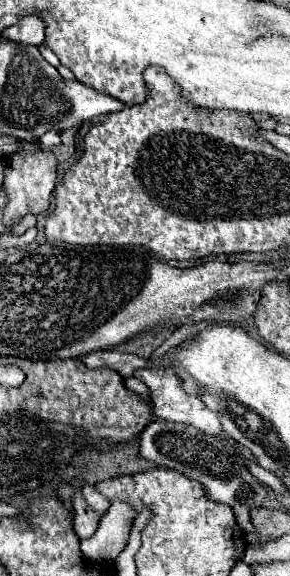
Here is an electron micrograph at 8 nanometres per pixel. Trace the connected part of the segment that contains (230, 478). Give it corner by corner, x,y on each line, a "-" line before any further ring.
161,420
151,422
141,432
139,444
141,444
141,448
139,448
141,458
151,460
157,466
181,472
191,480
197,480
199,484
203,484
209,500
213,500
217,504
231,506
235,512
235,520
245,534
245,542
249,546
257,542
257,532
255,532
255,526
251,522
249,510
259,508
263,504
267,490
263,484
259,484
251,476
251,472
247,468
249,460
241,452
237,452
235,446
231,446
227,440
223,440
219,436
203,434
193,426
175,424
175,422
161,422

